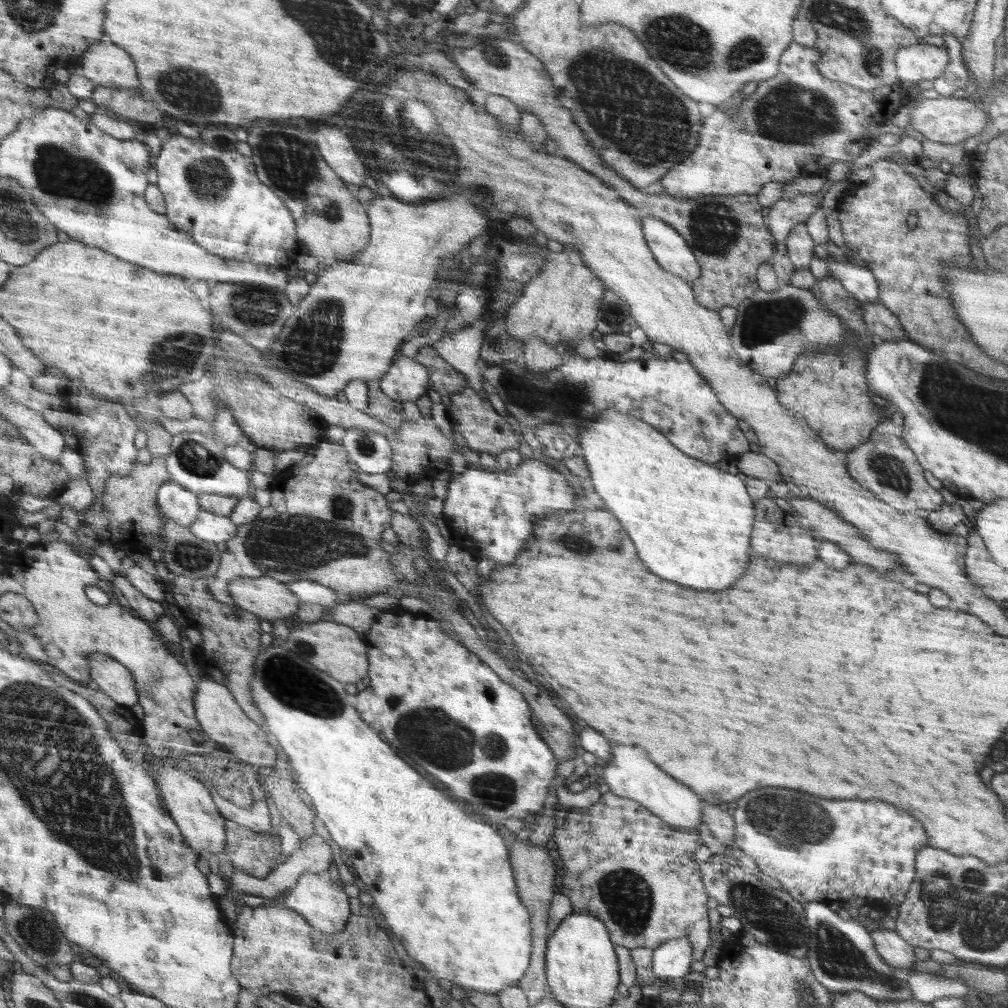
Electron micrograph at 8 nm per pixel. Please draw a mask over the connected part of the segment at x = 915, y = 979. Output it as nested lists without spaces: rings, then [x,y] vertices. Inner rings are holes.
[[[911,972],[908,977],[908,988],[912,990],[913,1000],[925,1004],[932,1004],[938,998],[948,996],[966,998],[972,993],[962,979],[954,980],[918,972]]]

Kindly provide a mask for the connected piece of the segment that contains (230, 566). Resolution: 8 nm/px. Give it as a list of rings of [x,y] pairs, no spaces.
[[[324,441],[315,447],[313,453],[314,459],[311,463],[297,465],[274,476],[269,486],[270,505],[261,508],[257,519],[240,525],[238,537],[227,543],[228,548],[223,554],[216,580],[210,580],[209,592],[218,601],[234,606],[234,610],[241,610],[230,591],[232,582],[242,576],[260,578],[268,575],[282,583],[310,580],[356,599],[381,593],[389,594],[391,591],[421,597],[433,604],[436,616],[452,624],[458,640],[468,650],[478,654],[480,660],[486,662],[502,681],[522,692],[532,709],[532,723],[536,732],[552,753],[556,754],[558,762],[570,758],[575,758],[578,762],[579,744],[574,728],[568,716],[552,704],[544,690],[522,680],[524,674],[516,676],[516,672],[512,672],[496,652],[488,652],[472,624],[442,592],[436,592],[421,584],[401,582],[400,575],[394,573],[390,555],[381,546],[384,530],[392,526],[394,509],[389,506],[389,501],[381,491],[366,486],[358,478],[360,470],[354,470],[354,461],[346,446],[342,442]]]

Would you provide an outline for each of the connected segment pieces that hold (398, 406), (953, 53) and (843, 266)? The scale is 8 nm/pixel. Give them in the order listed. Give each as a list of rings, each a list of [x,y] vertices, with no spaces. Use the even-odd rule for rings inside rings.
[[[379,379],[367,380],[366,384],[369,402],[364,413],[380,419],[382,423],[387,423],[388,427],[398,429],[405,420],[404,403],[386,395],[381,390]]]
[[[952,34],[942,36],[949,56],[949,63],[944,74],[935,80],[933,89],[942,97],[951,97],[959,93],[967,93],[970,86],[970,73],[964,64],[963,44]]]
[[[829,258],[827,270],[827,274],[838,279],[845,289],[860,302],[879,302],[878,281],[870,269],[850,262],[837,262],[833,258]]]

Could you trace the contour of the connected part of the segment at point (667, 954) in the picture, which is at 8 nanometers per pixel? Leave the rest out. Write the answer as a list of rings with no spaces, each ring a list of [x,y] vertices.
[[[686,937],[666,941],[653,949],[651,969],[661,979],[681,982],[683,976],[691,972],[692,943]]]

